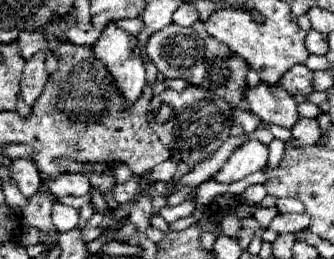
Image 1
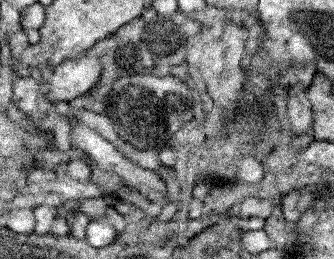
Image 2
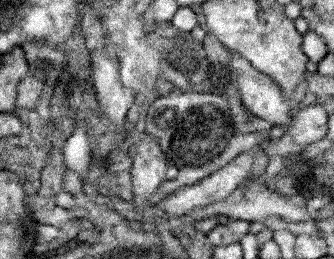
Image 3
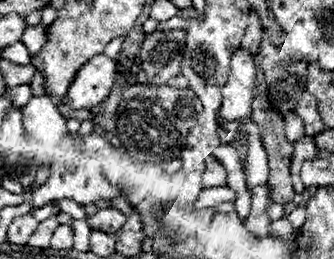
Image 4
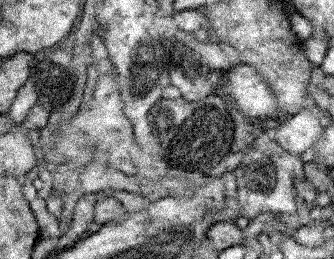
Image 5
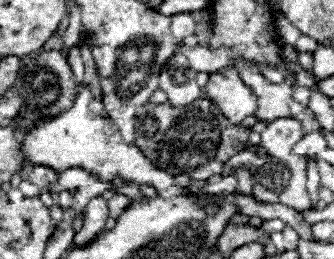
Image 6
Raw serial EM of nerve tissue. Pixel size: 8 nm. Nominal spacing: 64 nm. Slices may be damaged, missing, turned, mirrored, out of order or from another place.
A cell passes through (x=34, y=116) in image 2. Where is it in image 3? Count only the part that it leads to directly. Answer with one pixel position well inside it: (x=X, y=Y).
(x=285, y=147)

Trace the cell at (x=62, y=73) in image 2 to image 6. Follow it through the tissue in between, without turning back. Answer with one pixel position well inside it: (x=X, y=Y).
(x=235, y=99)

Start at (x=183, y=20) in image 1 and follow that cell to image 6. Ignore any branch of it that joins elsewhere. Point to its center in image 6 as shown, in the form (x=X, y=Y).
(x=181, y=25)

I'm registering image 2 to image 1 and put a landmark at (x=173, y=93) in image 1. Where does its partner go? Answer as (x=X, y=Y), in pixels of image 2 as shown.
(x=169, y=79)

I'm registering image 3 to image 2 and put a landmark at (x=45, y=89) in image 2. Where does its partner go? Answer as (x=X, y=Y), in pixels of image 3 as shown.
(x=295, y=115)

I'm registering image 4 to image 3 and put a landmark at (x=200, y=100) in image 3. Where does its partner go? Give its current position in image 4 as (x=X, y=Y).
(x=148, y=90)

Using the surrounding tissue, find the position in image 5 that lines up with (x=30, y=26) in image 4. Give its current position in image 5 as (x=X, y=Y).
(x=318, y=36)

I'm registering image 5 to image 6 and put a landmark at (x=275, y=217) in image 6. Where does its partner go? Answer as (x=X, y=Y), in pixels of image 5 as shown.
(x=261, y=220)

